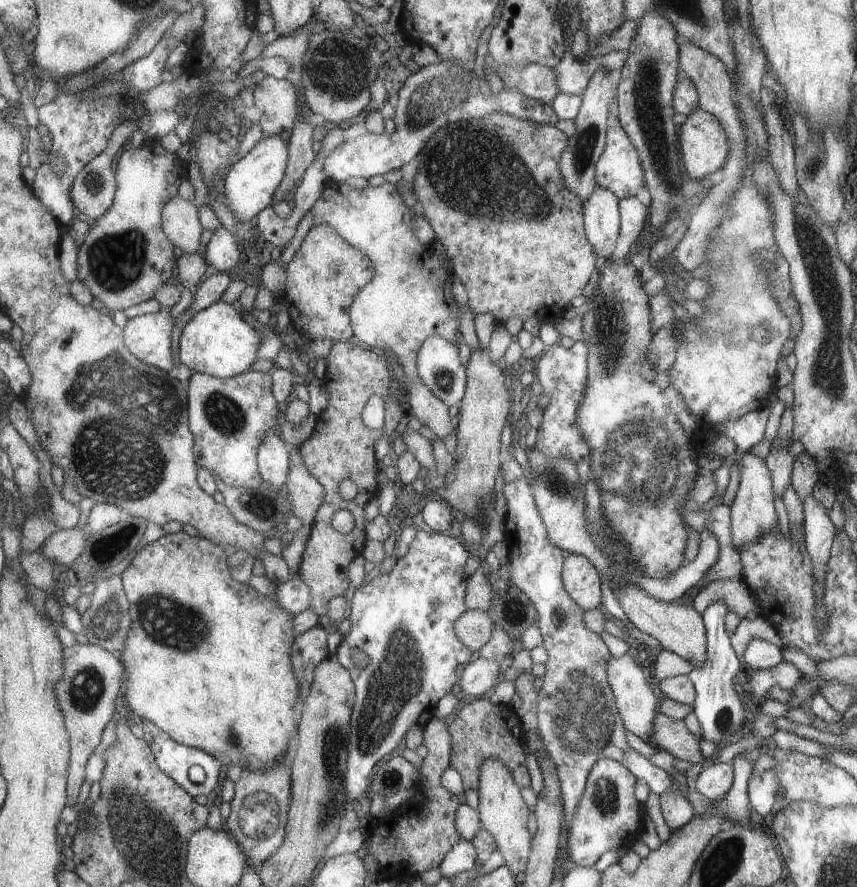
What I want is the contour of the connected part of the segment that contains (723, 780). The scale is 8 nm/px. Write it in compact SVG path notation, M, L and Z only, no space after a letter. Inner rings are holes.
M732 760L729 763L715 762L701 769L693 788L706 799L719 801L731 788L733 779Z

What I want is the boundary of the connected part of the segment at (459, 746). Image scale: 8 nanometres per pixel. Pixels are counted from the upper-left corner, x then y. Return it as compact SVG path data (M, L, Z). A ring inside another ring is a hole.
M487 696L480 699L472 700L465 704L460 710L455 711L455 717L448 724L448 731L451 738L451 762L448 767L453 767L462 780L464 790L475 789L478 785L479 766L483 764L483 760L497 759L504 762L512 774L513 780L521 785L521 788L529 786L529 774L525 768L525 754L523 754L523 729L520 718L513 712L513 708L509 708L509 704L499 703L497 706L491 704L487 700Z

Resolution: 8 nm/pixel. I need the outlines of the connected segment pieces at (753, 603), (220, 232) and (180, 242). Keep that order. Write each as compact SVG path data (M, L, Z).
M727 578L713 580L706 588L698 592L693 599L693 609L701 615L705 607L717 599L725 601L727 611L735 612L740 620L743 620L749 611L760 614L759 601L746 588L746 585Z
M221 227L213 232L206 245L205 258L210 264L221 272L233 270L239 264L241 248L235 234L227 228Z
M175 196L165 205L162 225L168 237L185 253L199 252L203 228L200 211L192 201Z

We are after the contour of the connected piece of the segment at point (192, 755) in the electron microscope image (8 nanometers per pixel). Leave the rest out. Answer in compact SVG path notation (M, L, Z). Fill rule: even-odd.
M149 722L149 724L151 733L155 738L152 742L152 749L156 754L159 766L168 775L171 775L171 778L177 784L185 787L189 794L193 796L201 796L201 794L207 796L207 794L211 794L217 788L217 784L219 784L221 770L225 770L222 762L204 750L173 740L153 722ZM195 764L201 766L206 774L205 780L200 785L189 778L189 770Z

